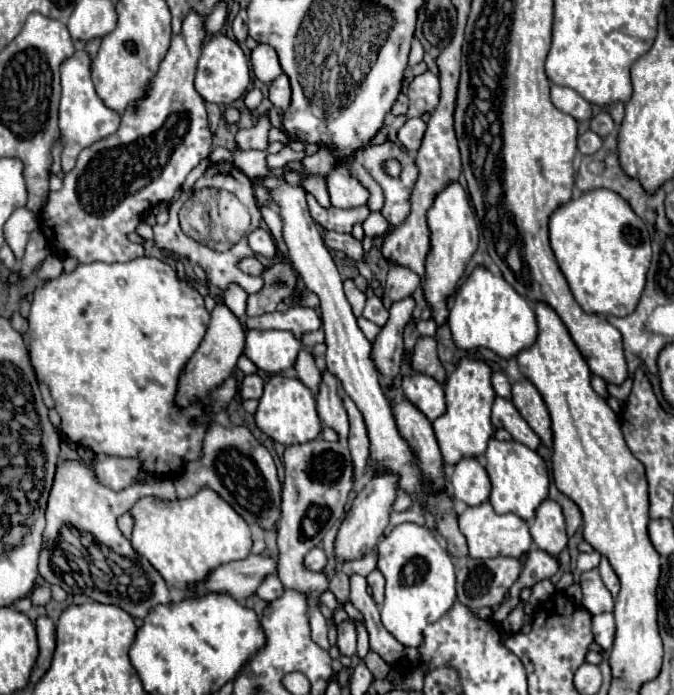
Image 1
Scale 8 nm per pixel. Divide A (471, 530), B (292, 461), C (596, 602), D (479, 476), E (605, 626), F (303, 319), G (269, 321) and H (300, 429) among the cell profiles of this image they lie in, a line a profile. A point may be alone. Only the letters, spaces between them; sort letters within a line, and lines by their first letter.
A
B
C
D
E
F G
H

